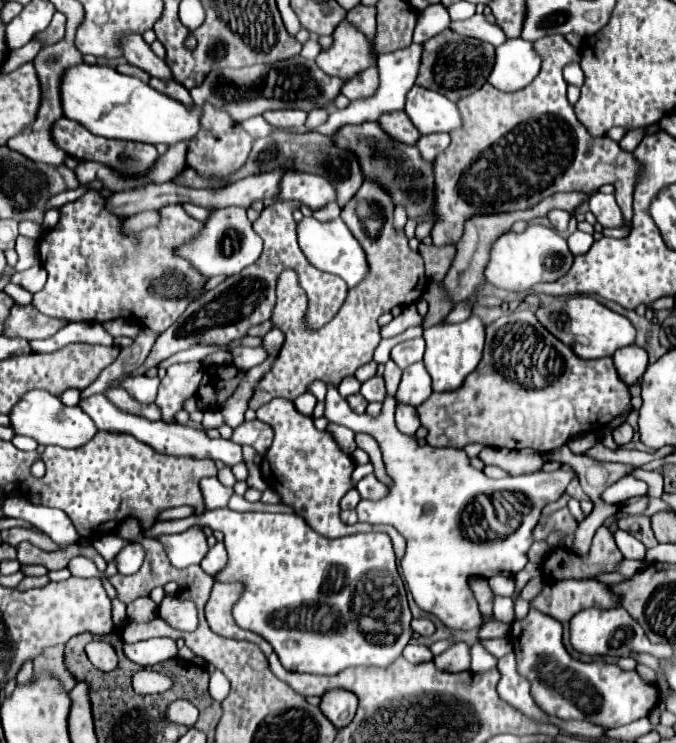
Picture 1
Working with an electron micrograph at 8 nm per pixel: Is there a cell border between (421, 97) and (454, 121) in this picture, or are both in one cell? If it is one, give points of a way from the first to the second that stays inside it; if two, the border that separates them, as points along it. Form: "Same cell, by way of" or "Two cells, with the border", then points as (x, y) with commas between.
Same cell, by way of (436, 106)

